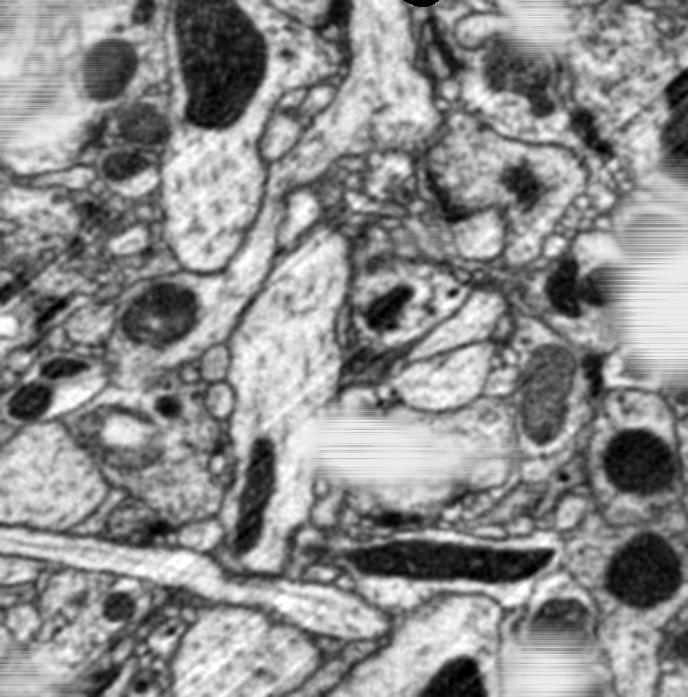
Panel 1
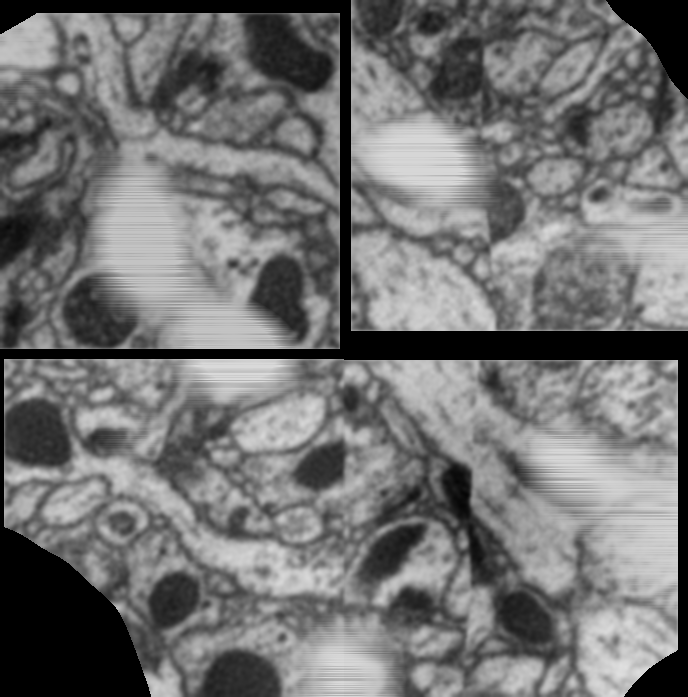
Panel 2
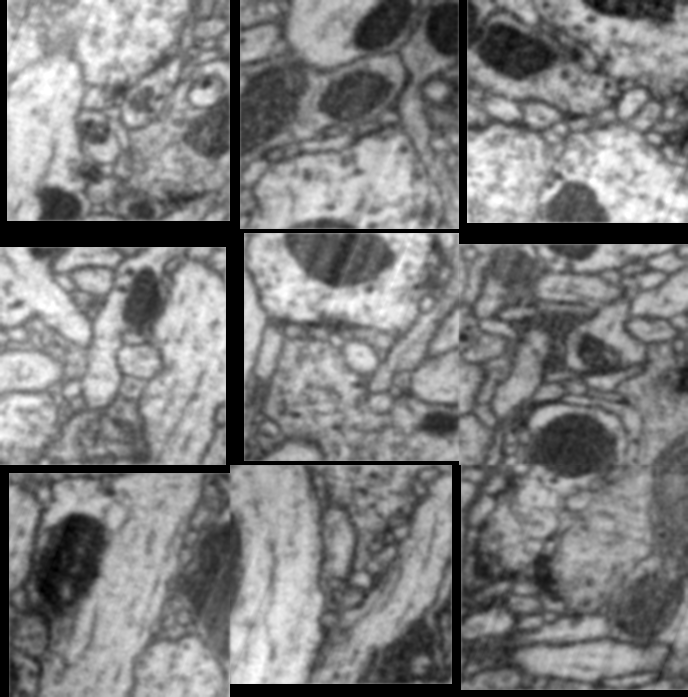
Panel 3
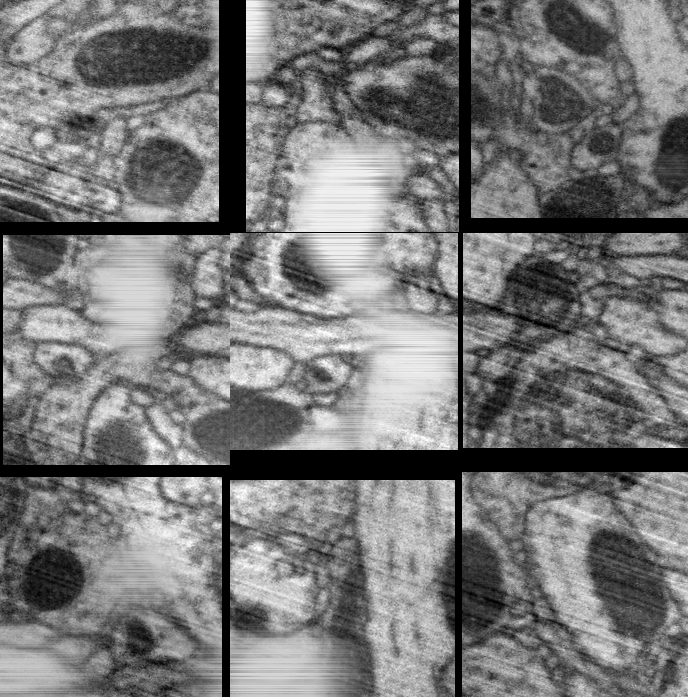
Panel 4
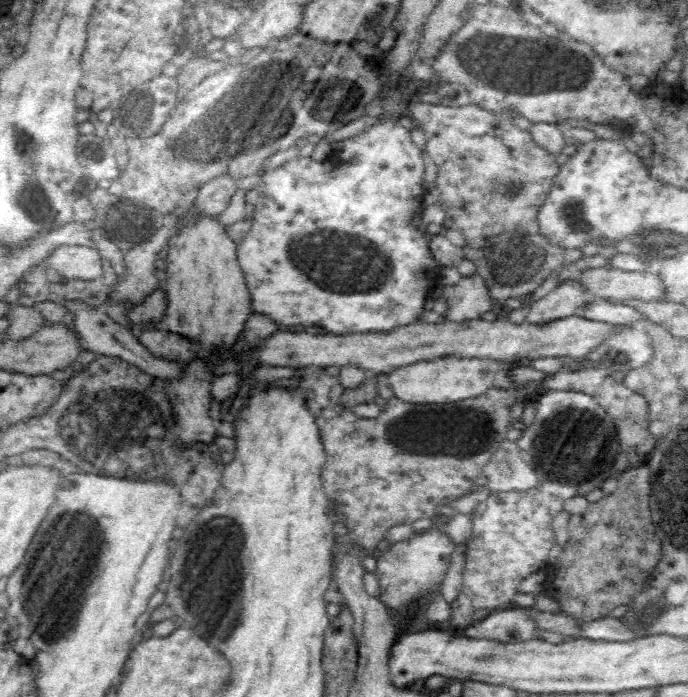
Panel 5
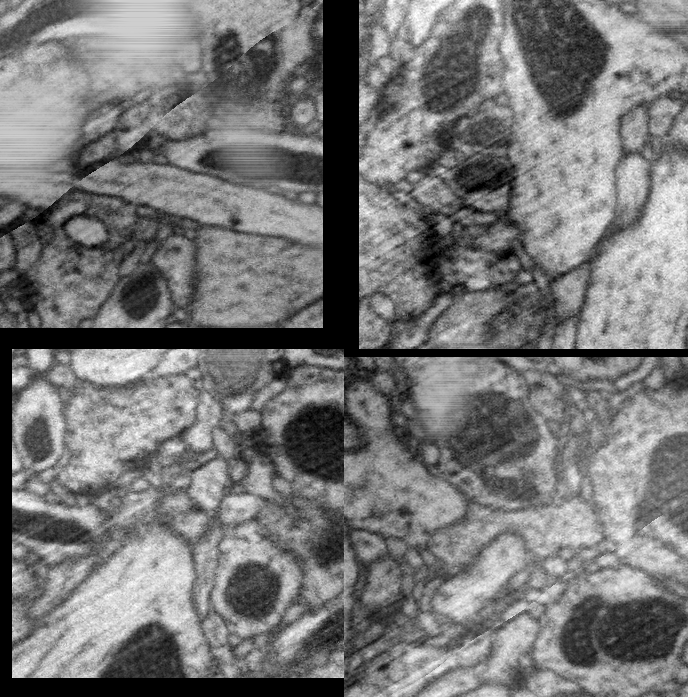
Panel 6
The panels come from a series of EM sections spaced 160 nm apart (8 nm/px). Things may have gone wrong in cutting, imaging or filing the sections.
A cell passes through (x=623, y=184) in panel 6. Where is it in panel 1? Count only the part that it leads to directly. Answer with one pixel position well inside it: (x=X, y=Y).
(x=302, y=210)

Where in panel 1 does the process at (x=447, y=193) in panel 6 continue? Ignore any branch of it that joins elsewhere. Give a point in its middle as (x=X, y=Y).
(x=80, y=178)

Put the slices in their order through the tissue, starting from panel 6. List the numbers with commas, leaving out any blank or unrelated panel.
6, 1, 2, 4, 5, 3

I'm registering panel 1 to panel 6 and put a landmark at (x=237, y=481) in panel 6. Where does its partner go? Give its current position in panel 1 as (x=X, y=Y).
(x=554, y=511)

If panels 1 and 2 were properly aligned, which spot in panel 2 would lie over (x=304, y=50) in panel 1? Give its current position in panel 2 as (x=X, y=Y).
(x=195, y=77)

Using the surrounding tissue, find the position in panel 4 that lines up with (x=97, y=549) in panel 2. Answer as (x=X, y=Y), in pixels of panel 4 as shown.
(x=21, y=373)

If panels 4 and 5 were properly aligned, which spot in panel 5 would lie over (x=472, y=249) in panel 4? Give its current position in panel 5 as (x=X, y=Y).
(x=219, y=266)

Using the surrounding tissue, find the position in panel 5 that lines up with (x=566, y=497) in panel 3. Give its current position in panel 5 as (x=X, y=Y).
(x=564, y=504)

